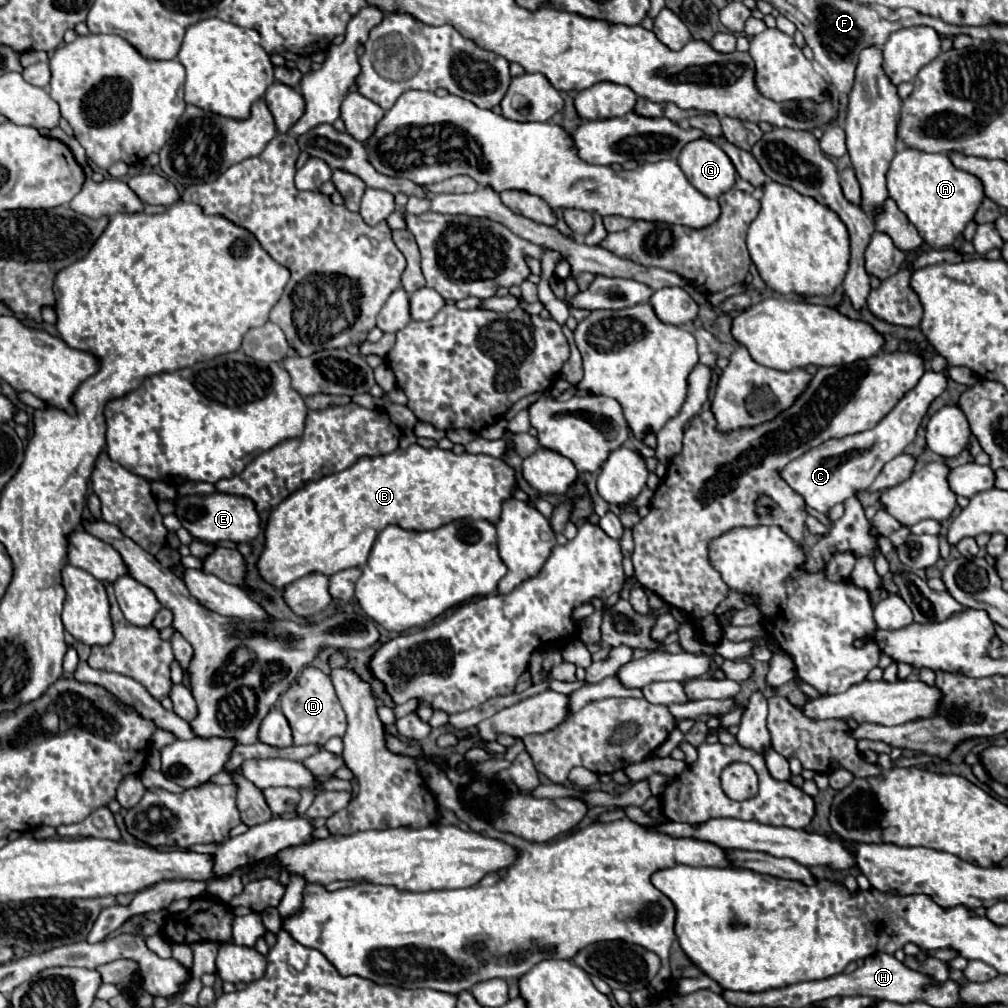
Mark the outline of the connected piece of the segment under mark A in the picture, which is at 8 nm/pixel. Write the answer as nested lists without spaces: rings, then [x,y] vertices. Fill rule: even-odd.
[[[901,140],[897,142],[896,156],[888,170],[888,194],[918,228],[922,240],[936,250],[950,246],[962,234],[984,200],[982,182],[974,174],[958,170],[948,154],[920,152],[908,148]]]

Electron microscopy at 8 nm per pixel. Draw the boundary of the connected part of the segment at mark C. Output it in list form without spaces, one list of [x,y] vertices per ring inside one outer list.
[[[926,370],[918,384],[904,394],[904,398],[870,430],[852,434],[838,440],[828,440],[812,450],[808,450],[804,456],[792,460],[780,474],[790,484],[792,490],[804,496],[806,506],[814,508],[818,512],[828,512],[834,504],[844,502],[848,496],[868,488],[882,466],[904,452],[904,448],[916,438],[916,430],[932,404],[934,398],[938,398],[946,390],[948,378],[944,372],[932,372]]]

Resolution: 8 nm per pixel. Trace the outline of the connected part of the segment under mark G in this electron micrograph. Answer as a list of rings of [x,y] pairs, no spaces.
[[[708,138],[686,144],[678,156],[678,164],[690,184],[708,198],[718,198],[736,182],[736,168],[732,168],[732,160]]]

